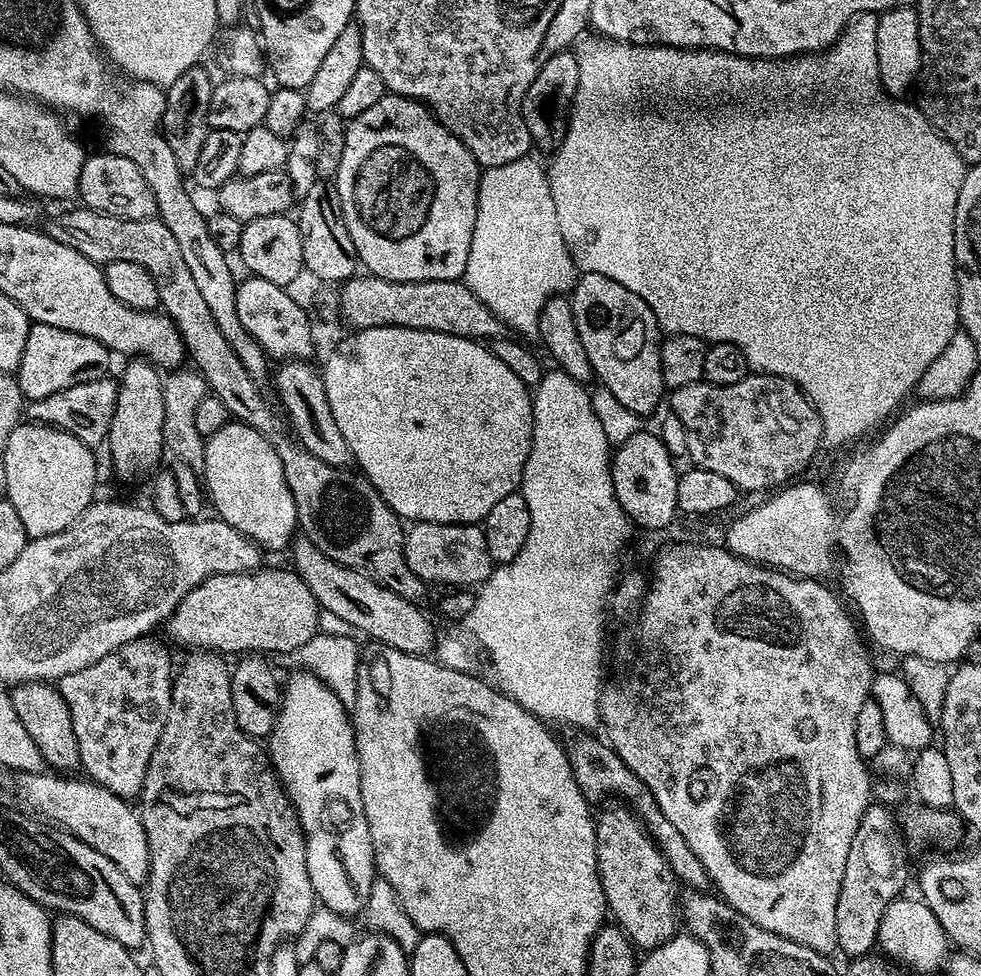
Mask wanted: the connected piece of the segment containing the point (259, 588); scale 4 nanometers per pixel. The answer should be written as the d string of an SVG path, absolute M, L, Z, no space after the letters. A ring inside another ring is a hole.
M260 566L255 571L218 574L206 578L194 590L182 598L182 602L172 611L166 621L168 628L167 639L173 645L181 644L184 650L207 650L229 654L273 654L272 652L285 652L291 654L303 643L318 632L319 614L321 606L310 594L310 586L302 582L302 578L291 567L266 568Z

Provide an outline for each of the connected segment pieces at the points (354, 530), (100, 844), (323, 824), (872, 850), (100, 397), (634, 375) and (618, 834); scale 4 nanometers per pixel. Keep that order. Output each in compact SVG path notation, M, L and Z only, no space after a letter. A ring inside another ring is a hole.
M75 207L54 217L46 225L48 236L62 242L62 246L78 250L78 254L101 266L110 262L138 262L138 266L142 266L150 278L154 278L160 299L159 307L176 323L176 329L184 339L187 355L193 360L191 363L195 371L208 384L209 393L220 399L233 421L258 430L274 446L286 474L286 486L290 486L290 494L294 498L296 523L303 537L314 542L314 546L318 546L326 558L364 572L371 580L386 586L386 590L394 590L398 598L423 601L426 585L406 562L406 528L401 517L393 512L391 506L380 497L376 487L363 475L348 468L327 465L280 429L279 422L260 393L263 392L261 385L256 384L250 374L246 374L242 362L238 362L238 354L234 354L230 342L222 338L218 322L214 322L210 315L210 306L206 306L186 261L182 259L178 238L166 230L159 218L127 220L105 212L95 212L93 208Z
M37 770L34 773L13 771L9 776L8 784L16 791L17 798L22 803L29 804L37 817L86 842L86 846L98 850L98 854L106 854L106 858L110 858L110 862L114 862L114 866L118 866L118 870L122 870L130 882L140 886L147 881L150 854L146 830L140 821L139 811L133 805L131 808L128 805L131 803L125 797L114 794L87 778L63 780L60 777L63 775L48 770Z
M296 670L296 673L285 683L282 688L282 703L280 715L276 717L276 725L272 731L266 748L270 753L272 767L276 770L276 775L280 778L280 785L288 793L290 802L296 808L296 813L300 819L300 825L304 828L306 842L306 870L310 874L312 889L316 892L317 901L323 907L329 908L332 912L339 912L341 917L348 918L351 912L363 913L364 905L368 895L372 892L372 885L378 879L376 863L374 862L374 846L370 842L370 826L366 822L366 814L362 806L362 790L360 789L360 763L356 753L356 733L352 726L349 709L344 708L342 702L335 696L334 690L330 689L315 675L315 673L305 670Z
M874 802L862 816L862 822L850 846L842 887L835 906L837 947L847 957L864 956L877 945L879 924L890 903L903 895L908 880L908 844L895 813L884 803Z
M103 376L94 382L78 382L78 386L66 386L66 390L58 390L58 394L46 394L46 398L41 400L30 400L26 404L26 416L33 424L48 424L52 428L61 428L70 434L74 434L74 438L78 438L78 442L82 442L88 448L93 450L99 449L107 441L108 427L114 418L114 406L116 405L116 385L115 379Z
M597 272L577 275L570 299L578 338L582 338L582 346L586 346L595 379L610 390L626 410L634 410L636 416L647 418L666 396L660 365L662 329L650 306L646 306L638 294L626 290L622 282L614 282L614 278Z
M627 806L616 807L620 808L604 808L595 817L596 870L608 900L611 919L616 919L613 921L637 949L651 950L677 935L678 881L640 817Z

